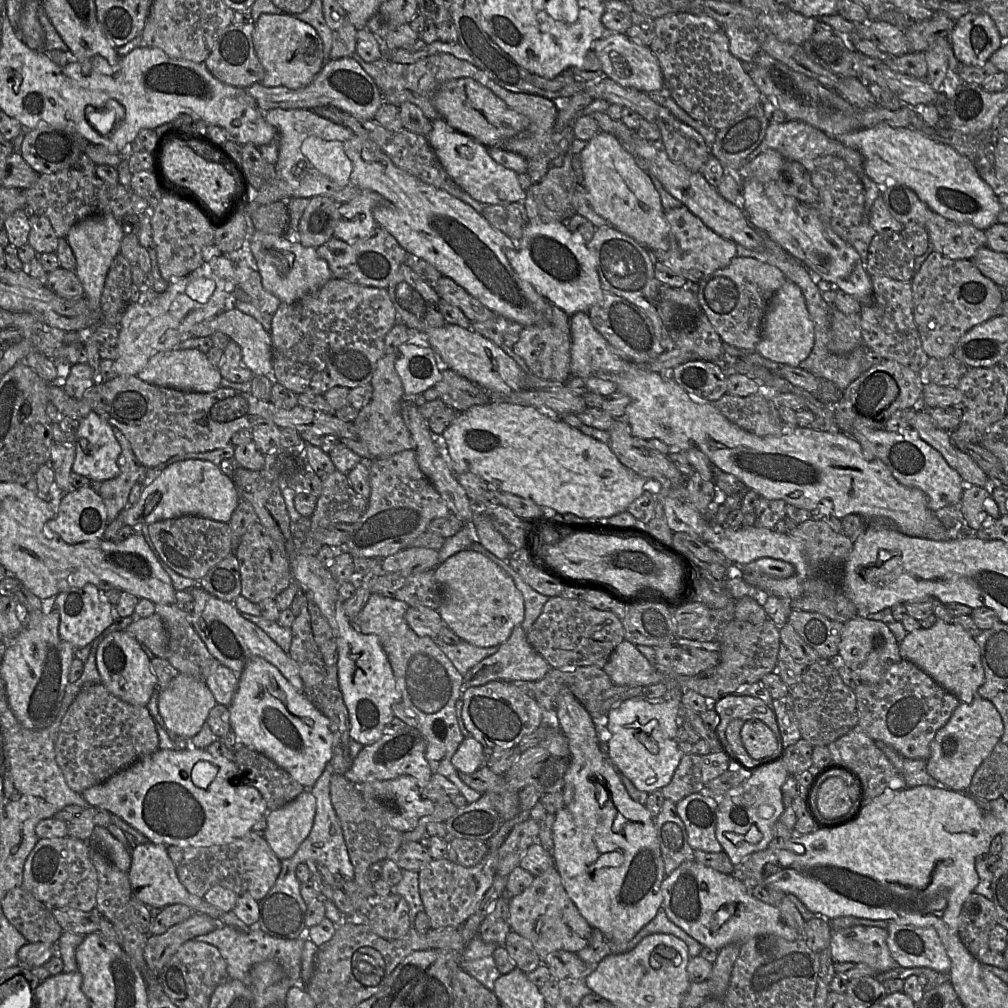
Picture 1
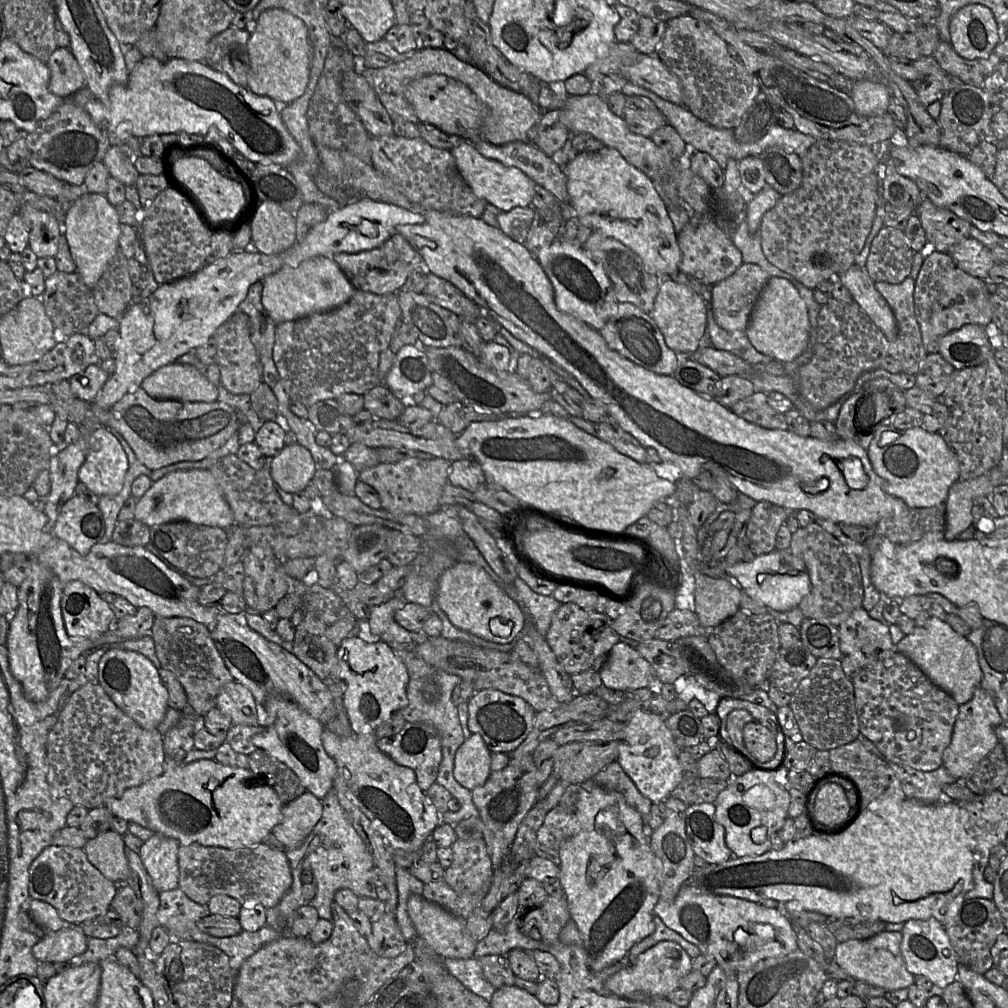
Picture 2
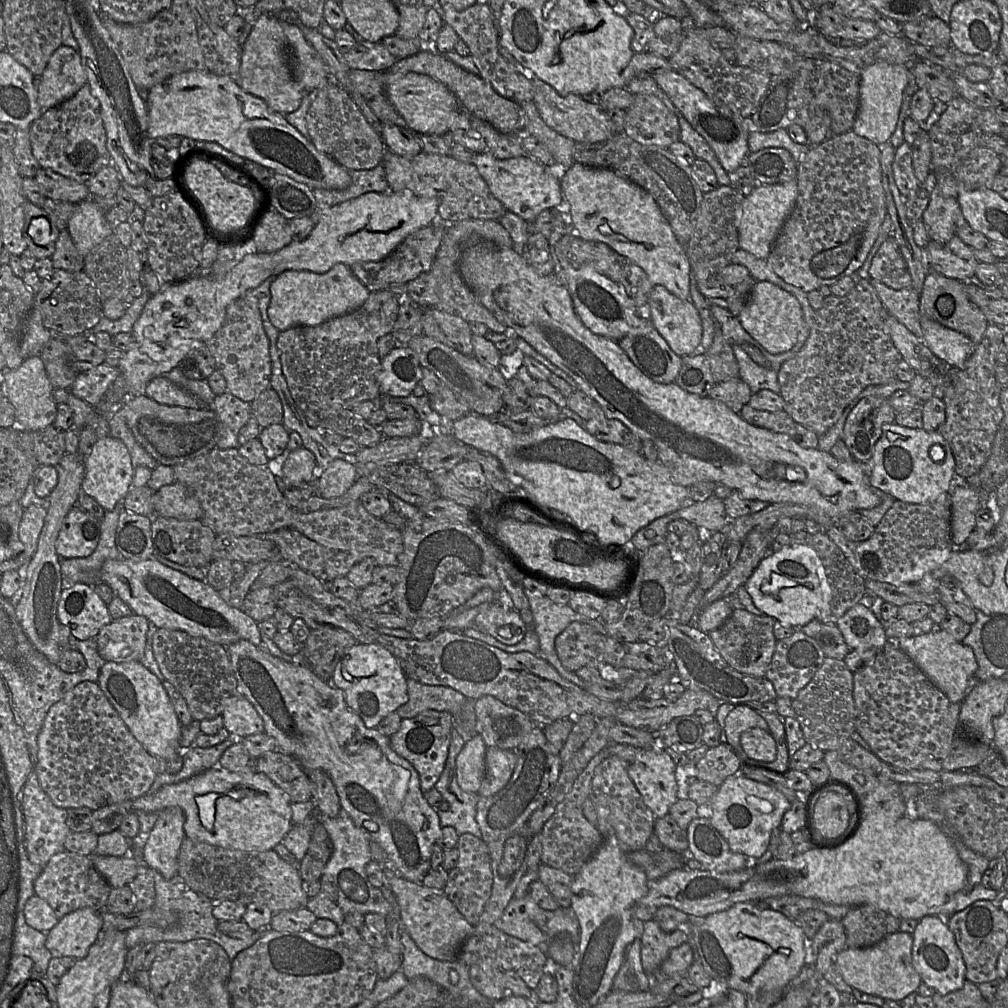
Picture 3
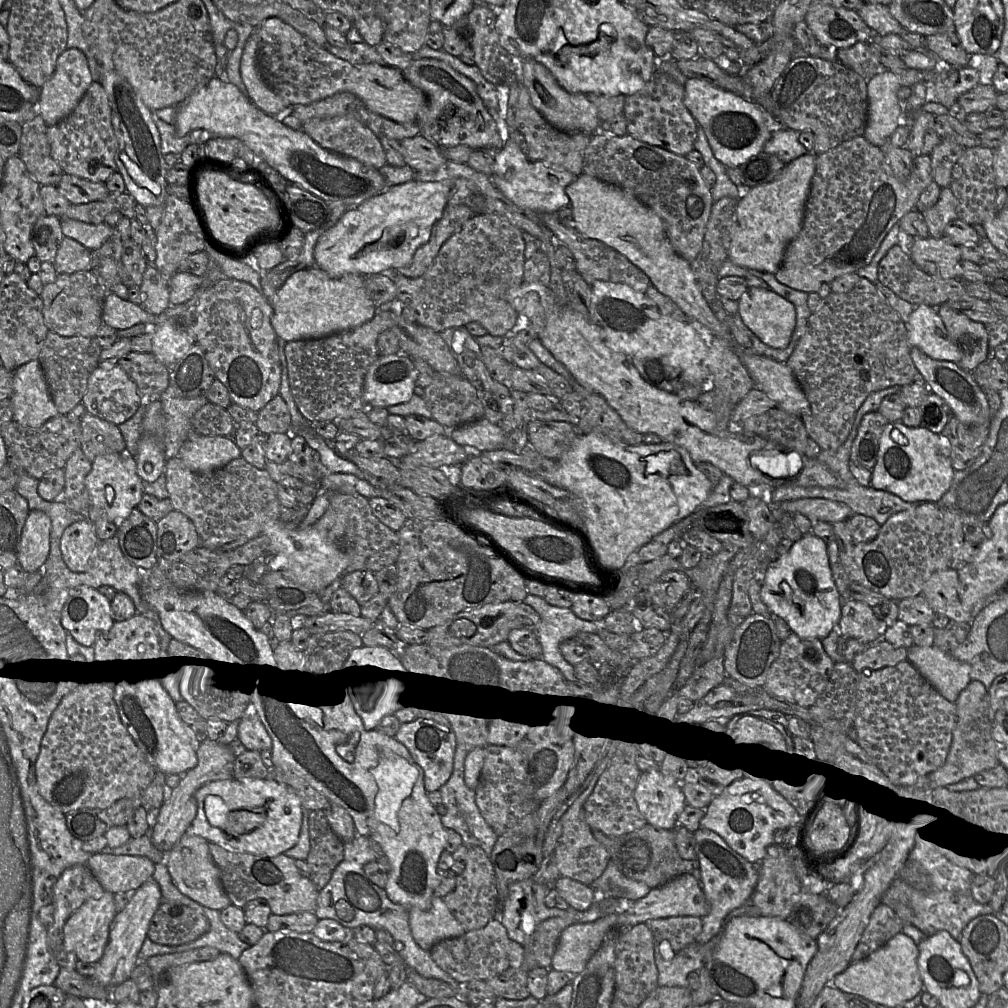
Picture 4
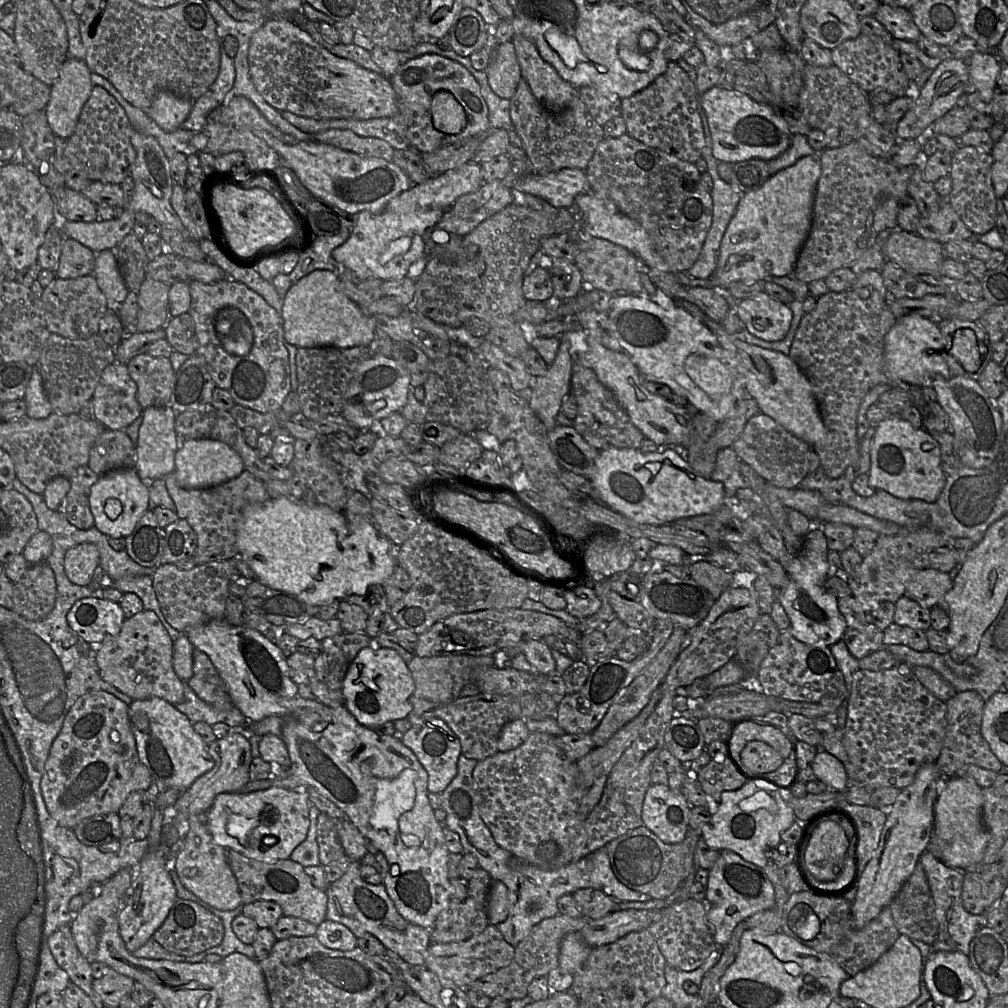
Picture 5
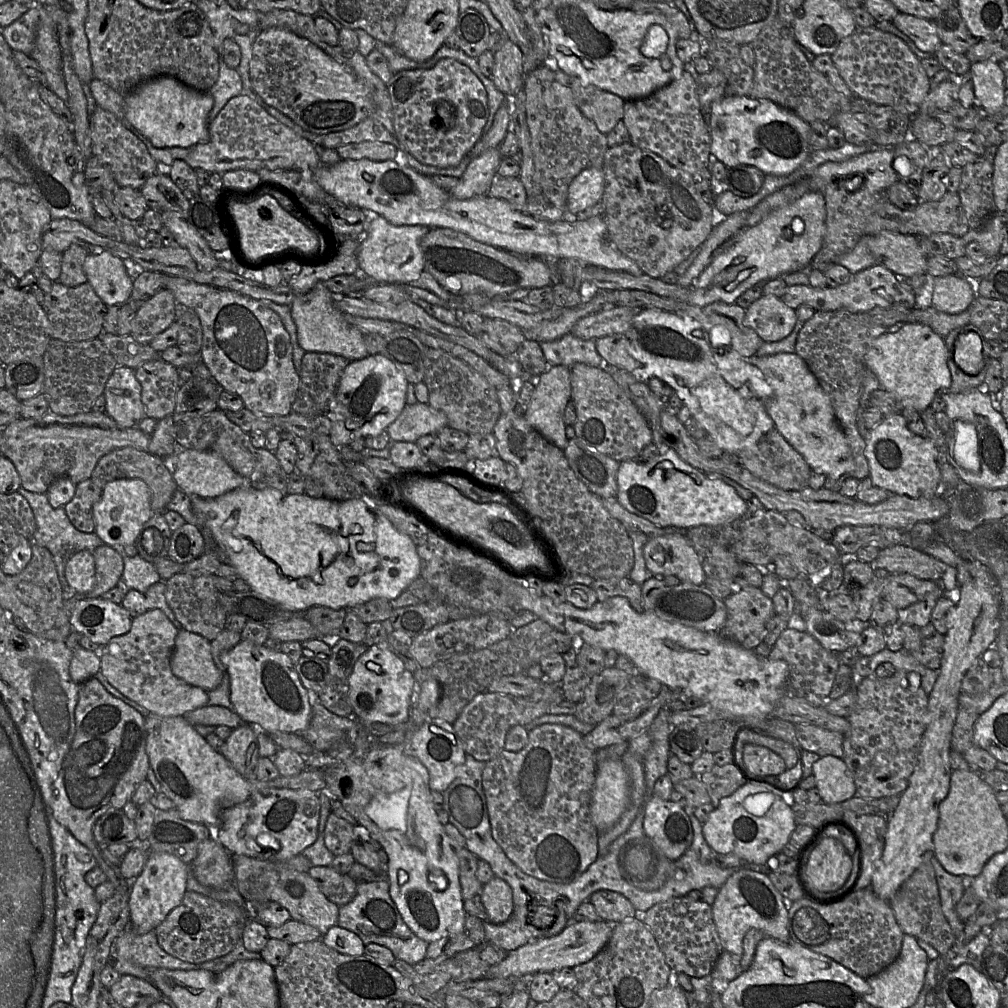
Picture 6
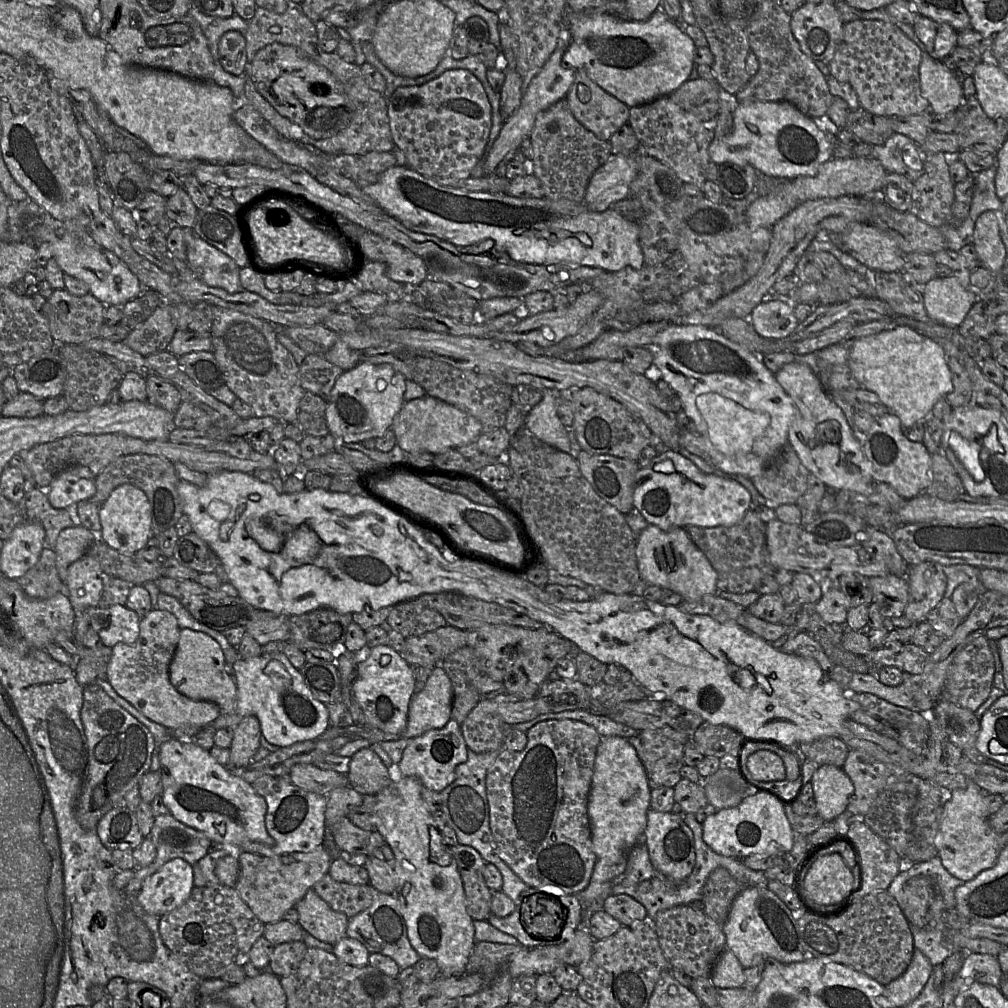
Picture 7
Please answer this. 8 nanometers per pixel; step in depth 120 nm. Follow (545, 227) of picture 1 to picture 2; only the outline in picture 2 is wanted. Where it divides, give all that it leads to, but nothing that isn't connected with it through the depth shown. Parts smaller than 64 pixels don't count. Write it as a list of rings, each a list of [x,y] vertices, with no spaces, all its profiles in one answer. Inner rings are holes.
[[[560,236],[539,253],[537,261],[553,286],[559,310],[599,331],[614,314],[618,304],[614,285],[601,263],[594,261],[581,247]]]

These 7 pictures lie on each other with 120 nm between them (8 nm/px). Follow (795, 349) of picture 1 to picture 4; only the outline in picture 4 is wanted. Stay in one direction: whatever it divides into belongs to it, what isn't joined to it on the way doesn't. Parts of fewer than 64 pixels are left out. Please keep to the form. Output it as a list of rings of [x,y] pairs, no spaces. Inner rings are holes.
[[[749,287],[738,300],[743,323],[772,348],[785,348],[796,324],[794,305],[771,289]]]

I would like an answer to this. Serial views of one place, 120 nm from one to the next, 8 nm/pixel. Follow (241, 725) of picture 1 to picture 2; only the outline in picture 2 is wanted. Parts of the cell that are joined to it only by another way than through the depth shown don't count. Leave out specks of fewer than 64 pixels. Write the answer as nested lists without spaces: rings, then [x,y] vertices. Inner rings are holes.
[[[272,698],[265,705],[264,730],[252,737],[252,743],[286,764],[300,779],[307,791],[322,800],[333,788],[336,762],[326,753],[322,743],[325,726],[296,703]]]

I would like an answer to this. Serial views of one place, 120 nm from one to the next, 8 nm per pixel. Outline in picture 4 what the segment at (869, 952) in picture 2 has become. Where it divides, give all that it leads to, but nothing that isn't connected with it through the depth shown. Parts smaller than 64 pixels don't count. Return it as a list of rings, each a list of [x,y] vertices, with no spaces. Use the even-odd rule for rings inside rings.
[[[900,932],[866,959],[850,963],[833,978],[832,985],[844,993],[859,995],[878,1004],[899,1006],[918,995],[924,987],[918,956],[918,946],[913,939]]]

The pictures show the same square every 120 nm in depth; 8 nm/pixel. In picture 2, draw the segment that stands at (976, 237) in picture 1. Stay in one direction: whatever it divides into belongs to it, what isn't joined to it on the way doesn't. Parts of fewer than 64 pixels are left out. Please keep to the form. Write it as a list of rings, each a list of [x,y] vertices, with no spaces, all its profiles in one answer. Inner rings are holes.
[[[924,195],[923,198],[917,215],[926,232],[929,246],[937,252],[949,253],[955,245],[970,238],[971,223],[948,209],[935,206]]]

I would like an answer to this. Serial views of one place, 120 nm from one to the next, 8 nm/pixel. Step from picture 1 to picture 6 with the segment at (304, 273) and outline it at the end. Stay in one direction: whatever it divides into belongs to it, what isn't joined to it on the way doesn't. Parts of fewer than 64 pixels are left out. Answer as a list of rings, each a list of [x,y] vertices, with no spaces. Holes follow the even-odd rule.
[[[324,282],[317,283],[309,292],[298,295],[290,305],[291,316],[296,325],[299,345],[305,352],[329,353],[349,361],[369,356],[365,336],[352,325],[344,313],[335,307],[335,297]]]

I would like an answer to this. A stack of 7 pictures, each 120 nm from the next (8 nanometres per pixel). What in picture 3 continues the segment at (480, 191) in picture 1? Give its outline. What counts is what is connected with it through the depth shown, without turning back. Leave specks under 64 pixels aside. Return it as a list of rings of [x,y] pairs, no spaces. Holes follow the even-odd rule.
[[[475,154],[472,163],[486,181],[491,193],[507,211],[512,212],[528,223],[534,222],[544,210],[562,207],[565,199],[561,190],[561,180],[565,168],[544,165],[530,156],[500,160],[490,154]]]

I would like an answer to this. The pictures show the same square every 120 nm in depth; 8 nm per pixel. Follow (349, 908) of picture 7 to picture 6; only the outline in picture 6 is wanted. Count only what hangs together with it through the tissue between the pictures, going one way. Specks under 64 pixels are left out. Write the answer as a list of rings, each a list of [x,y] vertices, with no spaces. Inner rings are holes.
[[[313,866],[308,873],[321,892],[338,906],[349,903],[356,894],[357,882],[347,874],[338,873],[331,866]]]

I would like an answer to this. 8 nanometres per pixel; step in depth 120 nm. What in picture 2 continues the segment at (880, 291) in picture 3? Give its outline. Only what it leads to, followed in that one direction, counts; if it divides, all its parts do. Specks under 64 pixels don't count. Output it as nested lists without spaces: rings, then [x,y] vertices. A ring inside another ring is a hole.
[[[907,277],[900,284],[876,282],[875,288],[890,306],[897,323],[897,336],[889,341],[888,356],[900,362],[903,373],[915,376],[928,355],[915,314],[915,280]]]

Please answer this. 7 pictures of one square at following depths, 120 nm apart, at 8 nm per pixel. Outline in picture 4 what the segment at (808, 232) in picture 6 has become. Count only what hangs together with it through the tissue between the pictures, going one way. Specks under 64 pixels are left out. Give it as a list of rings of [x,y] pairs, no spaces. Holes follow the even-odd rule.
[[[808,152],[786,164],[772,181],[744,191],[744,196],[738,200],[731,225],[729,261],[744,268],[770,274],[778,270],[788,244],[802,229],[815,167],[816,154]]]

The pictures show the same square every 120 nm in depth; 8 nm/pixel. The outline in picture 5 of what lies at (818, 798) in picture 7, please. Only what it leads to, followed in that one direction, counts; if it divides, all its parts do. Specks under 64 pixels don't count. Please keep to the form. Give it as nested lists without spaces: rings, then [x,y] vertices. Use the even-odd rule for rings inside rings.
[[[819,749],[811,764],[812,770],[817,780],[822,781],[829,790],[842,794],[849,786],[849,778],[843,764],[833,755]]]

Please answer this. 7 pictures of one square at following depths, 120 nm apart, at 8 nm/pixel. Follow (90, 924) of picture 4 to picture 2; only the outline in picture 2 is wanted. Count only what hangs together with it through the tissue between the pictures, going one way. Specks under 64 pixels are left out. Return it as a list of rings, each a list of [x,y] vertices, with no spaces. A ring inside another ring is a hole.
[[[78,925],[65,926],[55,933],[47,933],[32,948],[34,957],[40,962],[74,961],[88,947],[88,936]]]

